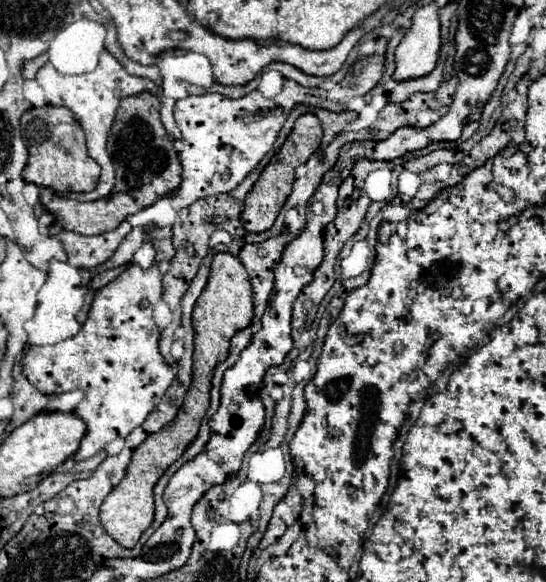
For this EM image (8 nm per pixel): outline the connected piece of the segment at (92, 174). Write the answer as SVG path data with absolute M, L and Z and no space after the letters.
M58 106L30 108L28 112L22 114L20 124L30 154L28 166L22 172L26 182L52 188L58 194L90 192L96 188L100 178L100 166L94 158L88 156L82 126L74 120L74 114L68 108Z

